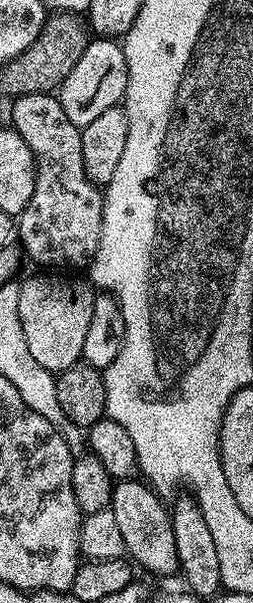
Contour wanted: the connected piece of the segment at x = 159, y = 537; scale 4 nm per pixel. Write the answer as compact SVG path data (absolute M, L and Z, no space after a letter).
M136 477L122 478L114 485L109 509L115 512L115 521L119 533L123 536L126 555L138 567L141 565L143 569L150 570L153 574L176 575L179 567L175 552L173 519L167 511L167 506L161 502L164 502L162 495L144 481Z

